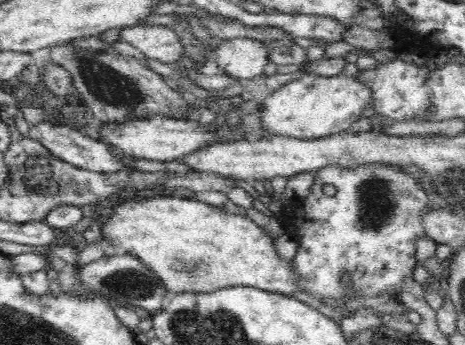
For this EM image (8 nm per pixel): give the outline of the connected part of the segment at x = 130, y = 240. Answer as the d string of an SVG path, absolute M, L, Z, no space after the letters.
M168 191L149 199L139 198L135 201L130 198L115 205L112 214L102 212L98 220L102 221L102 247L119 247L125 254L133 256L157 279L157 283L161 283L165 294L210 294L232 287L256 287L286 296L297 291L295 275L290 271L290 260L284 260L276 254L272 238L247 215L227 213L196 197L173 197Z

